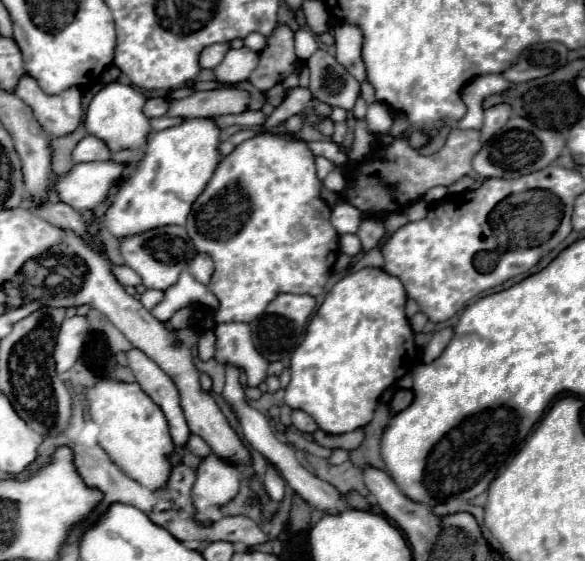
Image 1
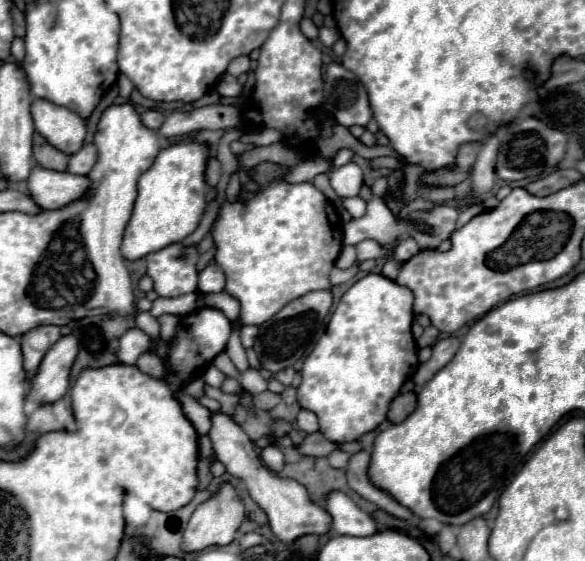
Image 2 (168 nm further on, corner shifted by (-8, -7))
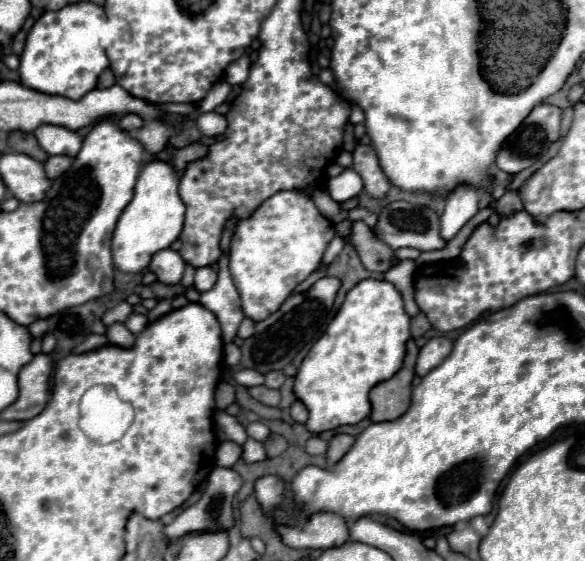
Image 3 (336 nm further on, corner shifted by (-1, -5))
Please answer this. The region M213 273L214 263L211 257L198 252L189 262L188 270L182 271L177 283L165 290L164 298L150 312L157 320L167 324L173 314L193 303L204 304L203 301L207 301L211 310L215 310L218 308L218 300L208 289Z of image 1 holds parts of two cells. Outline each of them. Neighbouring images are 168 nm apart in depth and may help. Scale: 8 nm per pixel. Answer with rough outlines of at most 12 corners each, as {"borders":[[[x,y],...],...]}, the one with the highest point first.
{"borders":[[[198,252],[188,270],[195,280],[209,286],[214,263]],[[182,271],[150,310],[167,324],[177,311],[193,303],[218,308],[208,286]]]}

